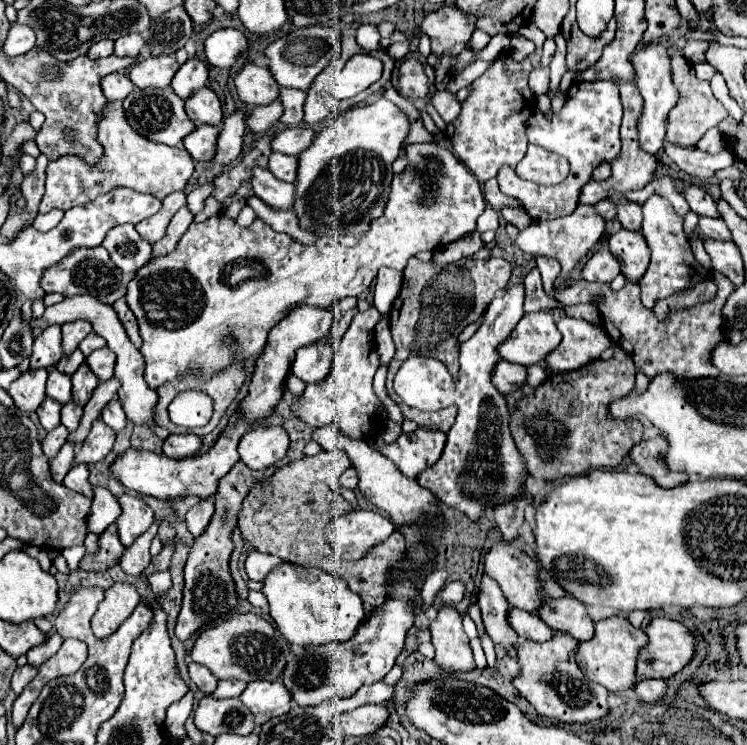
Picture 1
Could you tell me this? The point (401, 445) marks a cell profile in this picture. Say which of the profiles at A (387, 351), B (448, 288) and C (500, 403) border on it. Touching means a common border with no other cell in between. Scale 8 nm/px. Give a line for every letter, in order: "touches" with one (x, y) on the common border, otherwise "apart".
A: apart
B: touches (433, 428)
C: touches (437, 459)

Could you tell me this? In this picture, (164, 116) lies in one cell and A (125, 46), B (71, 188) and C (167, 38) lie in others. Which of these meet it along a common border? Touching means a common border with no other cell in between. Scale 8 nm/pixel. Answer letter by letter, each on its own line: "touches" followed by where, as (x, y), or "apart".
A: apart
B: touches (143, 135)
C: apart

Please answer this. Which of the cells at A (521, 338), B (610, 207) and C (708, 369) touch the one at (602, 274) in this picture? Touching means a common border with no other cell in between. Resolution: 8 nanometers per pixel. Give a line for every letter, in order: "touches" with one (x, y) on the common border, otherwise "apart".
A: apart
B: apart
C: touches (595, 282)

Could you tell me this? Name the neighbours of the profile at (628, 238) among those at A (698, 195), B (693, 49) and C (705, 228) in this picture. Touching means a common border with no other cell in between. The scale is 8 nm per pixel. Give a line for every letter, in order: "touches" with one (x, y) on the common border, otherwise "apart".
A: apart
B: apart
C: apart

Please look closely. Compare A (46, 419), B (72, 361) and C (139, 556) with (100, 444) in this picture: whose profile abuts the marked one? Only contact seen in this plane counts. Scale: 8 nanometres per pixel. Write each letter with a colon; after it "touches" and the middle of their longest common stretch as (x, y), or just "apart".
A: apart
B: apart
C: apart

